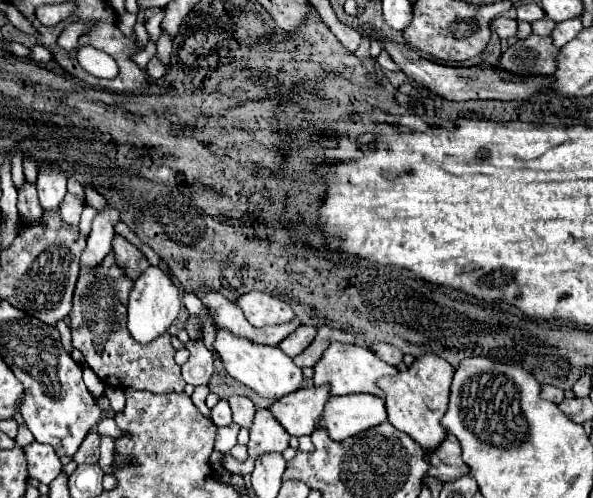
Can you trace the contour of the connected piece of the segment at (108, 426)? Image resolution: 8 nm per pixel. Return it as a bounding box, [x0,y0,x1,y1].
[97,417,121,437]

